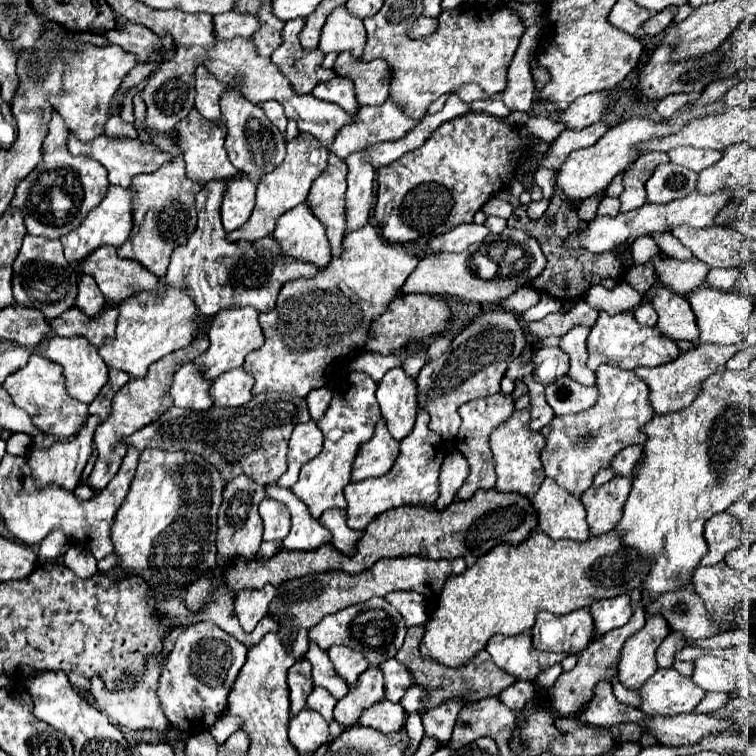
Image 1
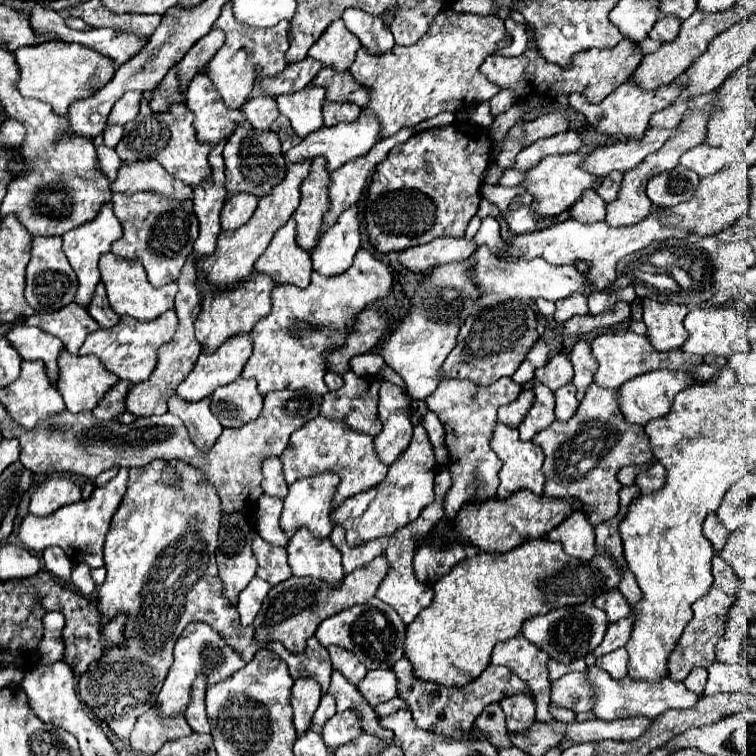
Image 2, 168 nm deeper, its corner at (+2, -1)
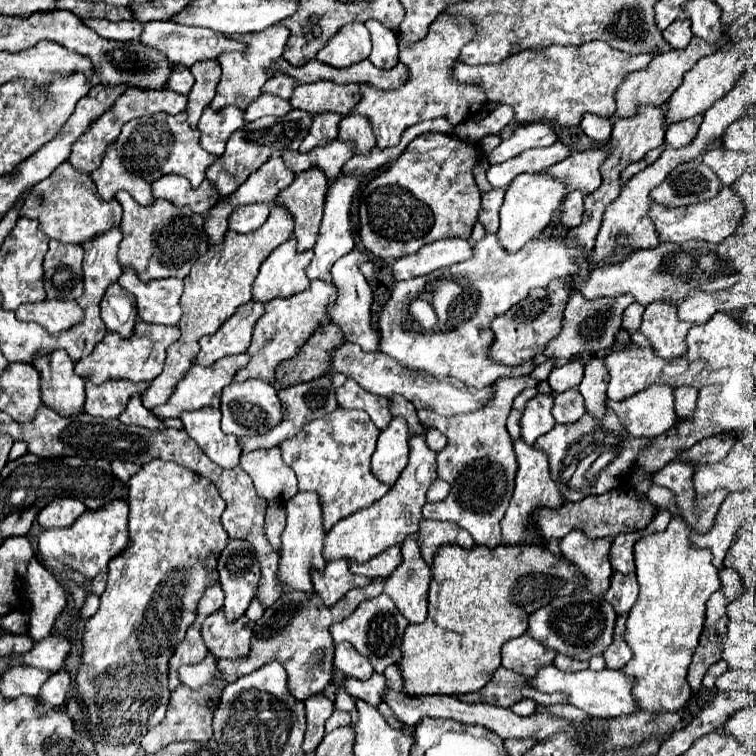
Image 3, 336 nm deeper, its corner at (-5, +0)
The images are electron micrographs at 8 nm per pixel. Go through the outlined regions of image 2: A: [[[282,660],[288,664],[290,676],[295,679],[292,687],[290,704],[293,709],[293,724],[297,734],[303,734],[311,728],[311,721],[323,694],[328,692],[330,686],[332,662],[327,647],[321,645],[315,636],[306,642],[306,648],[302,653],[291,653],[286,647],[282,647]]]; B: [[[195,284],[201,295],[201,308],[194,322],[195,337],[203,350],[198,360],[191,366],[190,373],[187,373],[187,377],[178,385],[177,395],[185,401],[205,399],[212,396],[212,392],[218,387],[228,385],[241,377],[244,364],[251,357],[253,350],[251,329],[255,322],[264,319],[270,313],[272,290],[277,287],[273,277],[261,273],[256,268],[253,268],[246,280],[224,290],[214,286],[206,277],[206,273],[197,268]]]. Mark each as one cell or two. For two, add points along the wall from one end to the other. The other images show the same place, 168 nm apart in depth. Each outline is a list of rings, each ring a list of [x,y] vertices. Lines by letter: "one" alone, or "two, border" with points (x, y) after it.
A: two, border (295, 680), (299, 676), (314, 677), (320, 683), (323, 693)
B: two, border (250, 332), (244, 331), (228, 336), (213, 351), (203, 350)

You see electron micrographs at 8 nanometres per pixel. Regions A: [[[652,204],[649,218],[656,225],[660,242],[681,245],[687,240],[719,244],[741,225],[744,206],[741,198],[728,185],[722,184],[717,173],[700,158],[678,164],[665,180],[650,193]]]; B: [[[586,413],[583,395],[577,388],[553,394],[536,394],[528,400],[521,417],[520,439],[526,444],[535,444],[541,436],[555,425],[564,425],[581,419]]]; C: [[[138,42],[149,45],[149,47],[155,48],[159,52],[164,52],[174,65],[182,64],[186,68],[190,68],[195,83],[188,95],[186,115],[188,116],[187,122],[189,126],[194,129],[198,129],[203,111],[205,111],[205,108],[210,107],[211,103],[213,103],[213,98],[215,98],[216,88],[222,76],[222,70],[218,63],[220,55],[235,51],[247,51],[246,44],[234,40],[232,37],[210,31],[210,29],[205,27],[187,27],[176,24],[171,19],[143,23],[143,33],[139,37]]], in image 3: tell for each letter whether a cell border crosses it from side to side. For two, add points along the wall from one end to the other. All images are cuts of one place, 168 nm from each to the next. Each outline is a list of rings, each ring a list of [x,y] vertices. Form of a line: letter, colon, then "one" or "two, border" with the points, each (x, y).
A: two, border (724, 185), (717, 195), (703, 202), (677, 207), (668, 207), (660, 203), (654, 203)
B: two, border (554, 394), (551, 415), (556, 424)
C: two, border (217, 60), (206, 59), (197, 62), (190, 69)

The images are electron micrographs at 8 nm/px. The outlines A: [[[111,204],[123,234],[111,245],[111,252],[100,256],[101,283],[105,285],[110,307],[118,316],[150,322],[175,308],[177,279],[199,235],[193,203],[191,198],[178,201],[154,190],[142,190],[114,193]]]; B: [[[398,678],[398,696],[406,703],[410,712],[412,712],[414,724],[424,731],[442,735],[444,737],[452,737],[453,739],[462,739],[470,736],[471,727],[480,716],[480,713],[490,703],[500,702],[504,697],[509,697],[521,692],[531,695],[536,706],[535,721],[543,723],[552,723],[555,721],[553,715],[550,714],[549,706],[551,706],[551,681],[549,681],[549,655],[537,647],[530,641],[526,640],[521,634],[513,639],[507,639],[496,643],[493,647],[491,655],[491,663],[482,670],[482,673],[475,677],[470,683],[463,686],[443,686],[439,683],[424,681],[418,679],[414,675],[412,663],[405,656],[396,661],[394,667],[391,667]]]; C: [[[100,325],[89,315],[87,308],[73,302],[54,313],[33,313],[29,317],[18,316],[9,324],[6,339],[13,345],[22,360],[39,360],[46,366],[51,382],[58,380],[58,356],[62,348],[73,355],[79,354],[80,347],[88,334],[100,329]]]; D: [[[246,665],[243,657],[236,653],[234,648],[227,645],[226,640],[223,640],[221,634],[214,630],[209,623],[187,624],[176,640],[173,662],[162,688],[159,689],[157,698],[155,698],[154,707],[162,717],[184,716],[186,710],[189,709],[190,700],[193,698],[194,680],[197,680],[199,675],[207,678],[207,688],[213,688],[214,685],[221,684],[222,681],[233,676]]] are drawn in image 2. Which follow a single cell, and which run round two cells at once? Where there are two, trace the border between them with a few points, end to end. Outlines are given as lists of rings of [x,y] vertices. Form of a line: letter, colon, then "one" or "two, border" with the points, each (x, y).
A: two, border (110, 252), (117, 256), (136, 259), (153, 286), (176, 282)
B: two, border (491, 663), (503, 665), (513, 672), (525, 684), (528, 692)
C: two, border (25, 317), (23, 320), (27, 324), (37, 326), (55, 336), (63, 347)
D: one

